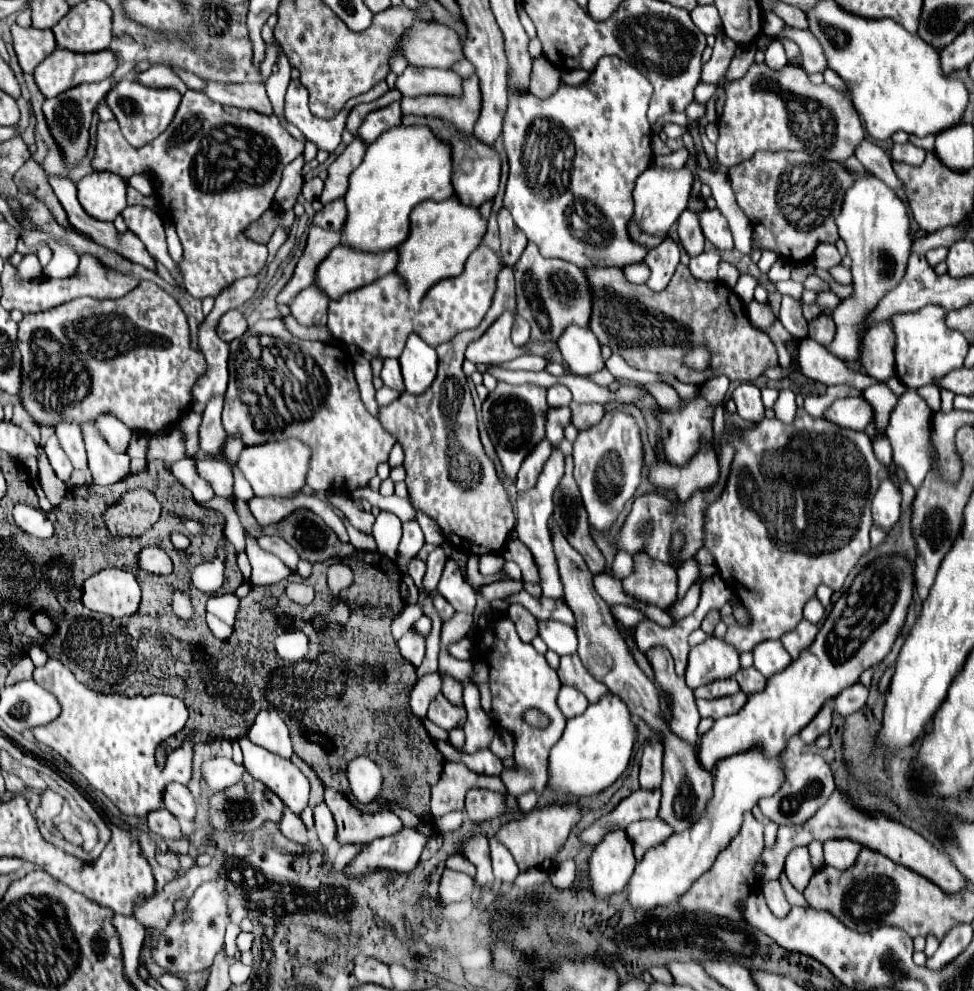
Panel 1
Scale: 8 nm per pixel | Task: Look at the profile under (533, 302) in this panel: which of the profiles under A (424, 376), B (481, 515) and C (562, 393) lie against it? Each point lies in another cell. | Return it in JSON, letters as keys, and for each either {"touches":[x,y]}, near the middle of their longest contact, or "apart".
{"A":"apart","B":{"touches":[515,288]},"C":"apart"}

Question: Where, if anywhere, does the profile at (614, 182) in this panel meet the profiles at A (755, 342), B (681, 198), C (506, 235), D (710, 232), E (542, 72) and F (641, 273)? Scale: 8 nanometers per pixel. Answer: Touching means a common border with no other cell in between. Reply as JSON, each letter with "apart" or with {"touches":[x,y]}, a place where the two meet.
{"A":{"touches":[603,266]},"B":{"touches":[633,212]},"C":{"touches":[516,224]},"D":"apart","E":{"touches":[544,97]},"F":{"touches":[633,262]}}

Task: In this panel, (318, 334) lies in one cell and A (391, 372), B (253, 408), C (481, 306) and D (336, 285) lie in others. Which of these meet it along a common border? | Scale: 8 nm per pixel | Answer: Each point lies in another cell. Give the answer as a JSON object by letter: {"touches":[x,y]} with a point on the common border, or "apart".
{"A":"apart","B":{"touches":[297,336]},"C":{"touches":[329,331]},"D":"apart"}

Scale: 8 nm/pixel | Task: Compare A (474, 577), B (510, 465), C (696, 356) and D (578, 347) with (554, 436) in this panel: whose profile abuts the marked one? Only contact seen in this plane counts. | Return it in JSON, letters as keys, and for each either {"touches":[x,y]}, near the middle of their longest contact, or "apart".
{"A":"apart","B":{"touches":[544,422]},"C":"apart","D":"apart"}

